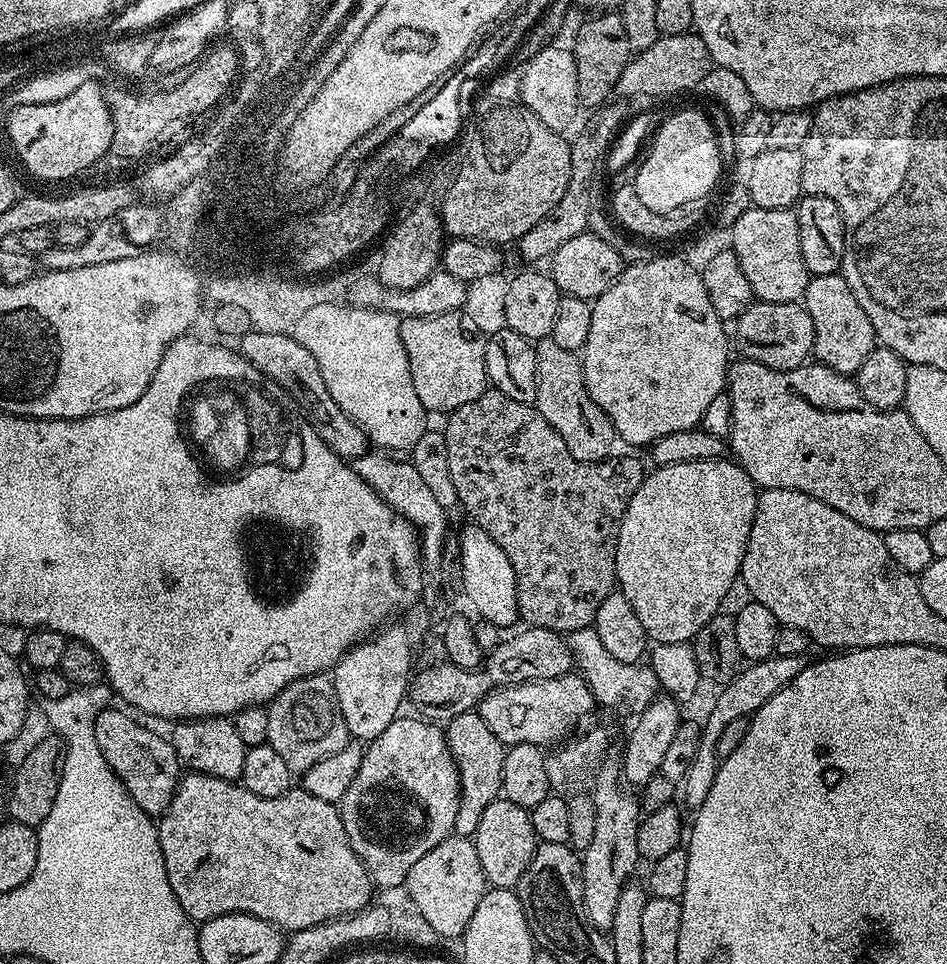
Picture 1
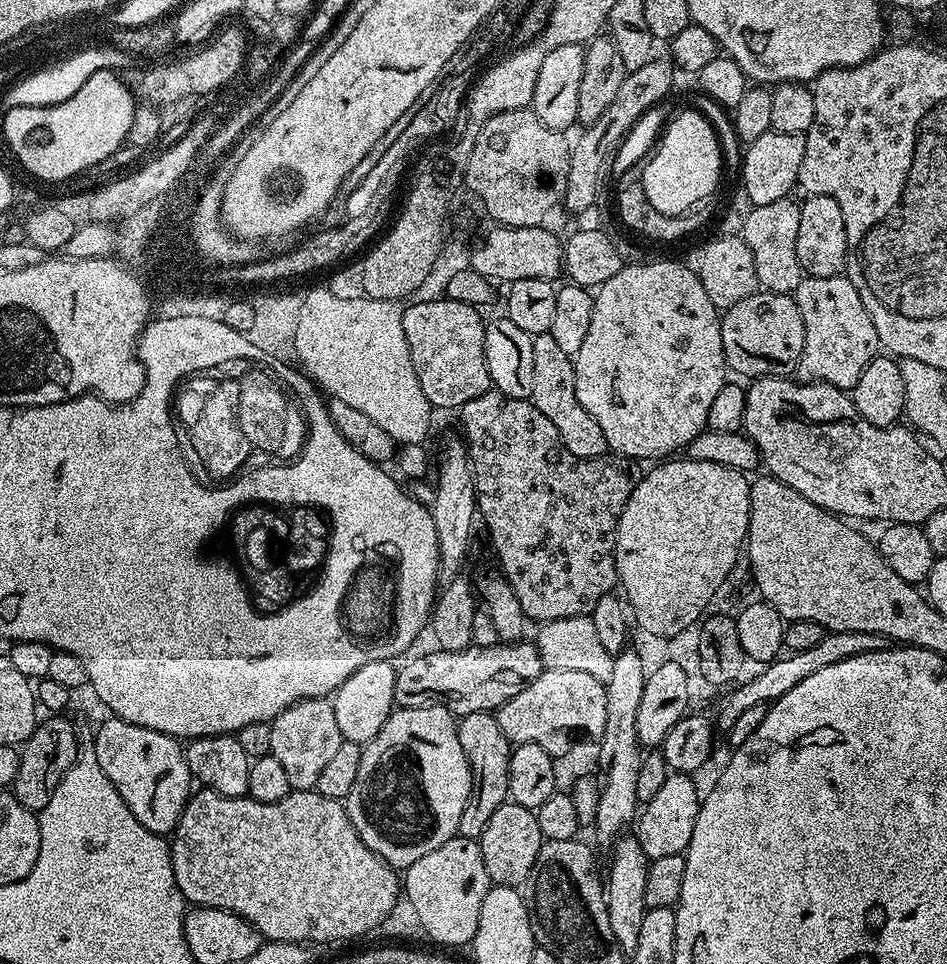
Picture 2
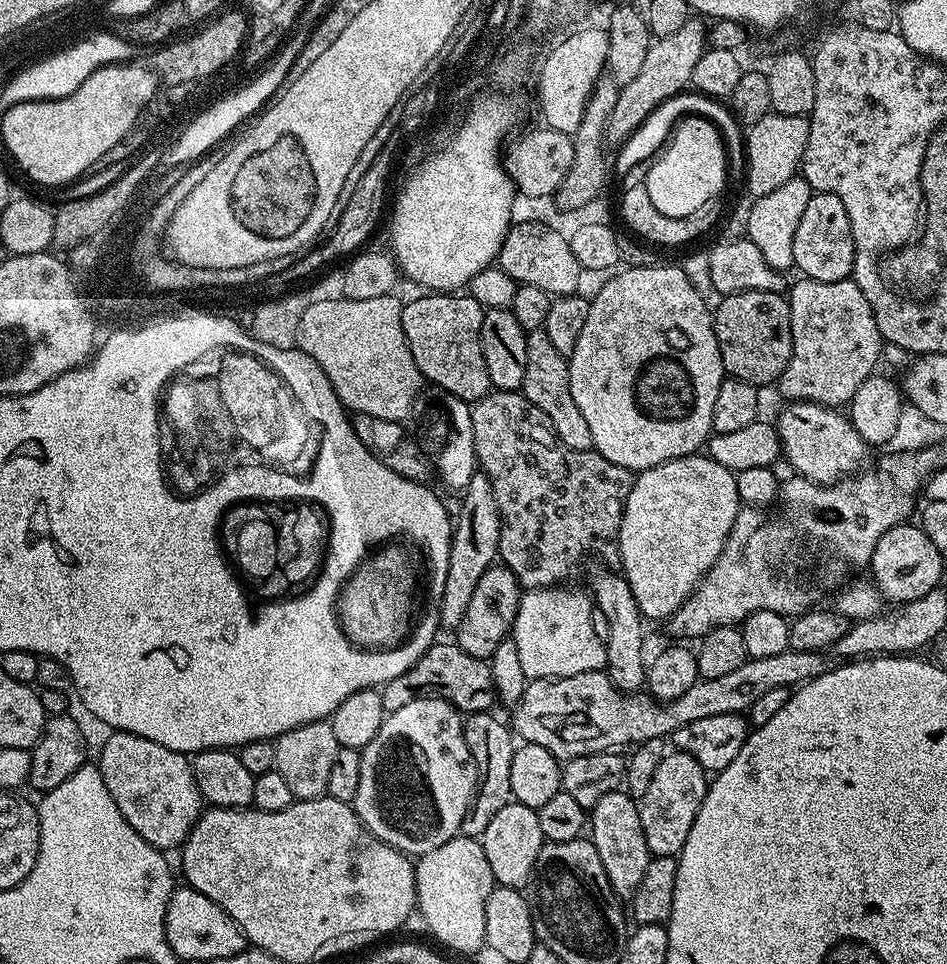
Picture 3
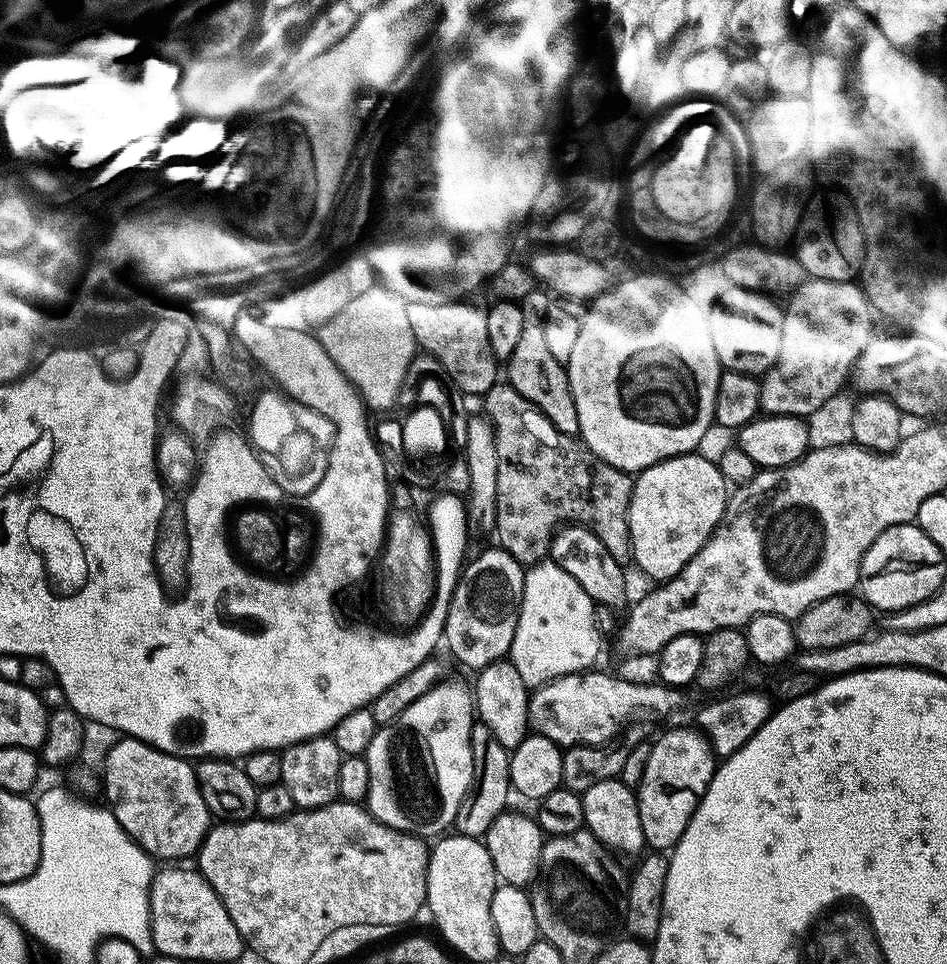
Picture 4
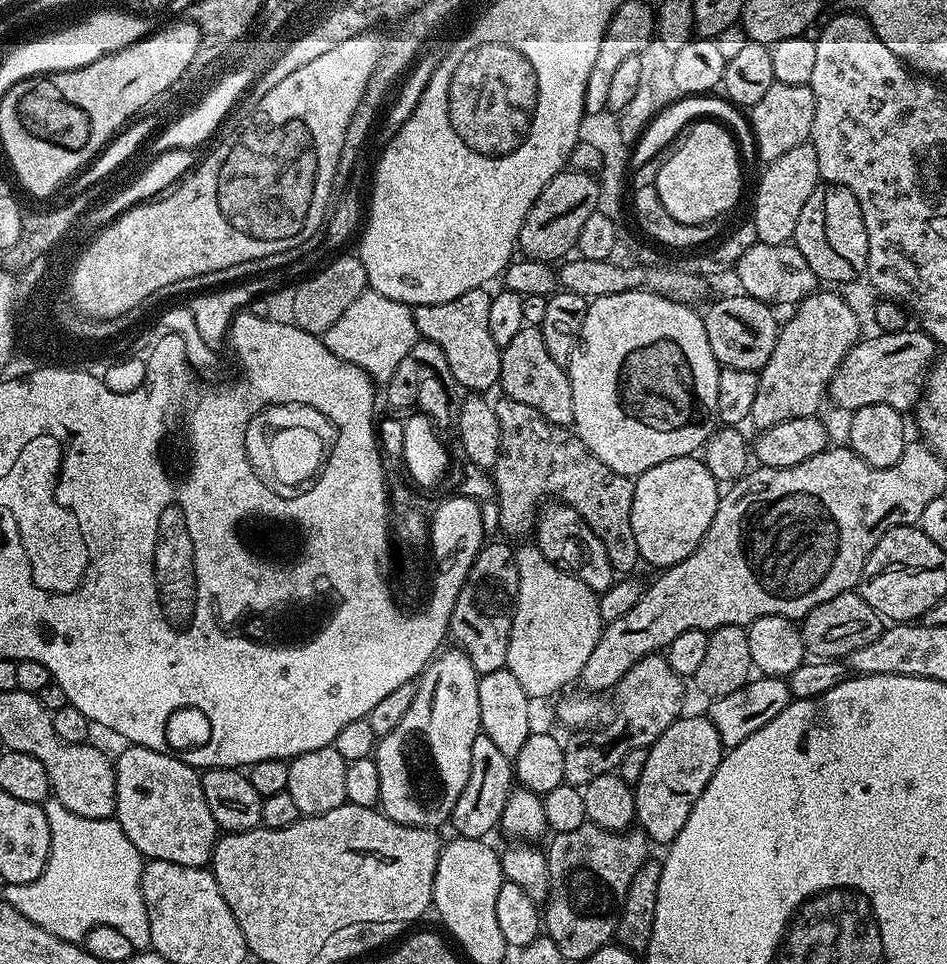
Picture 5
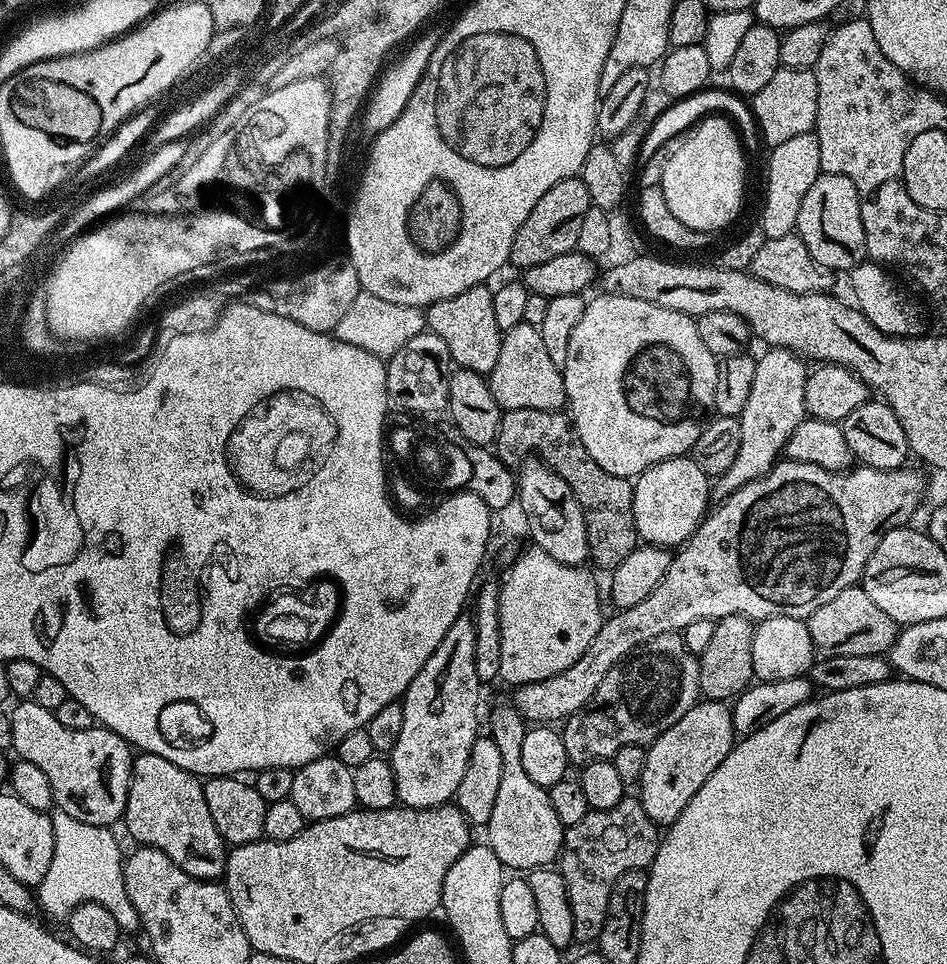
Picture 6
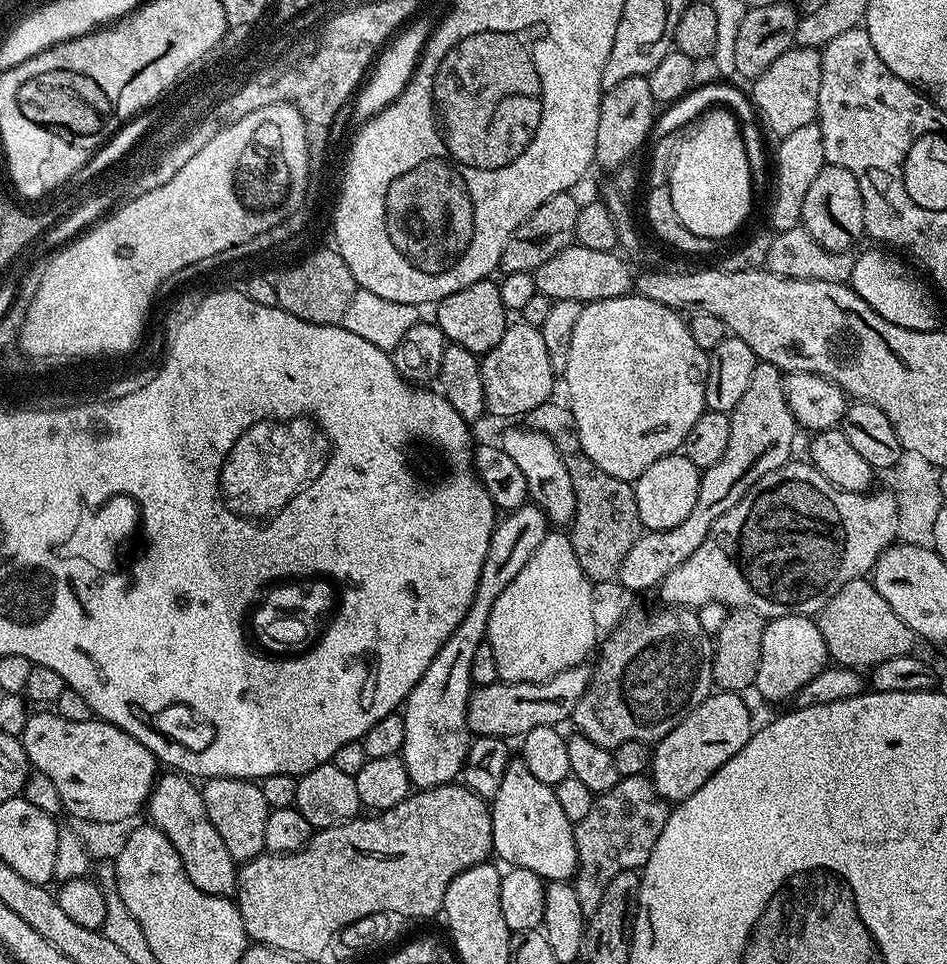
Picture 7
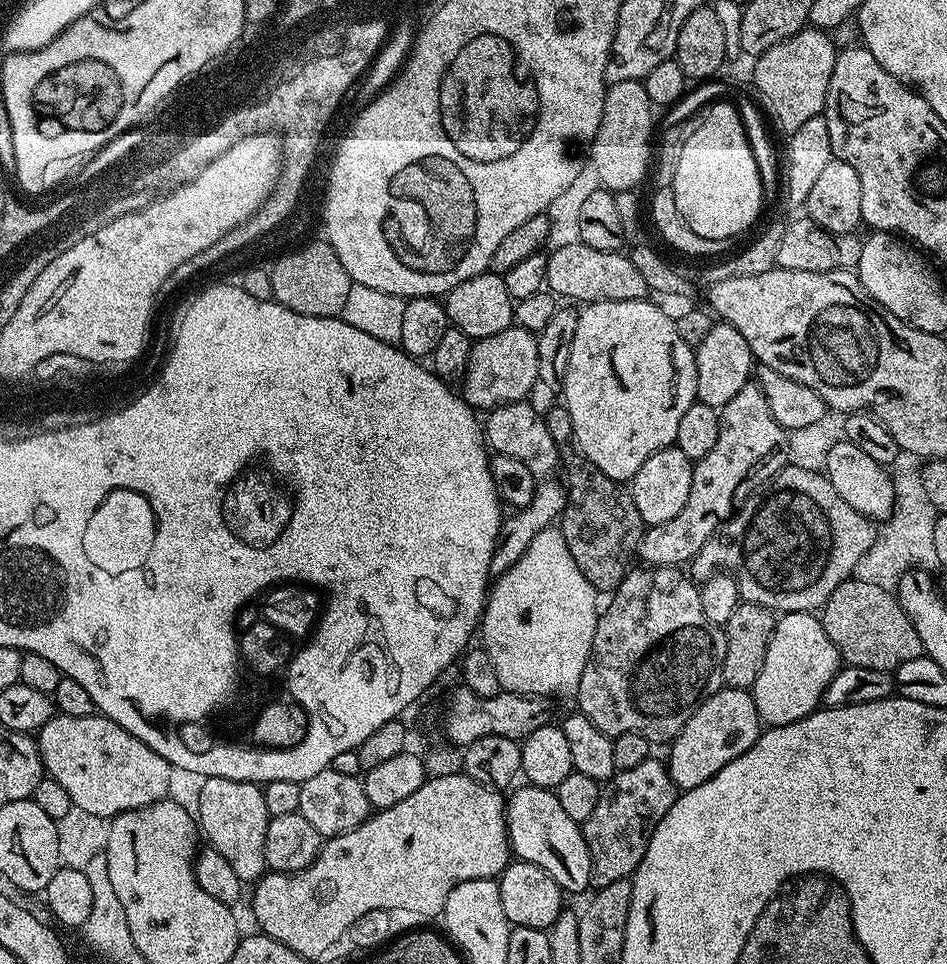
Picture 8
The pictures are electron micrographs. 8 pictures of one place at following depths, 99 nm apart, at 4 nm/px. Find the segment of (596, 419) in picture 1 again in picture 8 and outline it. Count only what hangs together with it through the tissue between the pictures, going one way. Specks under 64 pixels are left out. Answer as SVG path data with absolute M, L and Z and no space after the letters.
M513 326L473 343L468 368L462 381L462 395L473 410L491 410L501 408L504 404L518 404L529 399L532 387L537 387L540 378L536 337L535 332Z

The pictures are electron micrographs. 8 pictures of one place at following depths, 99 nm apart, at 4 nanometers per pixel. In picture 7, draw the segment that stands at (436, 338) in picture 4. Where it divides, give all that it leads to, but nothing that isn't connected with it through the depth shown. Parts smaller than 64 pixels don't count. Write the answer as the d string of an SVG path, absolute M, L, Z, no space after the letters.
M492 278L479 280L442 298L434 312L434 323L440 327L448 344L457 344L477 354L494 350L494 346L502 342L502 334L510 323L510 313L502 306L500 285Z

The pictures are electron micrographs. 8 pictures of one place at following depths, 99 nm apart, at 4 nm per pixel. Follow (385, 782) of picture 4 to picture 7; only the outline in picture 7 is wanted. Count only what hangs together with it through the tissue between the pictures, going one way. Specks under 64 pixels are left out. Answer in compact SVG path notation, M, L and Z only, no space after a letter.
M525 502L521 508L507 513L492 531L490 546L486 546L486 562L482 562L482 574L478 574L478 586L474 586L474 598L462 622L458 622L454 634L446 638L442 650L434 654L434 662L426 666L426 674L422 674L402 705L406 722L406 742L402 755L413 789L423 790L450 784L463 773L470 743L468 699L474 687L470 674L470 666L474 666L474 654L478 646L485 643L490 610L494 610L498 594L502 594L502 590L514 582L522 566L530 562L534 550L542 546L542 538L546 538L549 531L546 514L531 502Z

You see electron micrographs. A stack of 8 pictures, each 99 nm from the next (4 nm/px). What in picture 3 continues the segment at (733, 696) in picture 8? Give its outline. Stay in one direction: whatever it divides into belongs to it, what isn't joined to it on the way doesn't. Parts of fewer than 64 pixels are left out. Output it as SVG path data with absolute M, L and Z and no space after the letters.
M669 751L662 766L650 781L650 790L639 797L642 834L646 834L646 846L652 856L679 857L686 838L690 838L690 826L698 818L698 810L708 793L710 780L702 766L685 752Z

